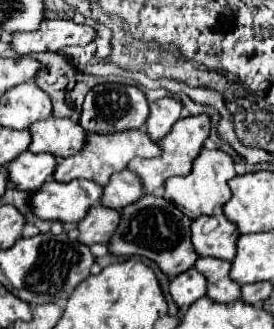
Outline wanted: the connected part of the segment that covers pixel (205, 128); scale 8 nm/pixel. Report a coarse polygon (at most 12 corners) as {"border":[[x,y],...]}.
{"border":[[207,114],[177,120],[157,158],[129,168],[147,194],[163,196],[165,180],[191,170],[211,130]]}

